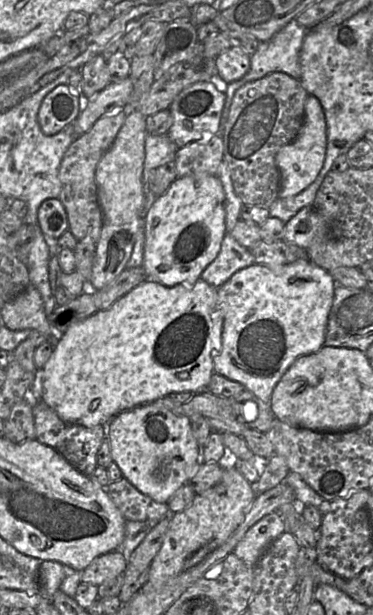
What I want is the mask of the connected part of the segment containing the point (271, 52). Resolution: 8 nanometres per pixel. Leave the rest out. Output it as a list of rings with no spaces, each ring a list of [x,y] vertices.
[[[296,18],[291,20],[282,30],[275,34],[270,40],[265,42],[260,41],[257,51],[252,56],[250,56],[251,66],[247,74],[243,78],[231,82],[229,84],[221,84],[219,82],[221,90],[226,95],[226,101],[224,104],[224,109],[221,118],[221,130],[224,128],[224,125],[227,121],[230,112],[230,106],[235,92],[247,82],[258,80],[273,72],[283,72],[295,79],[300,79],[301,66],[299,56],[307,31],[308,29],[300,25]]]

